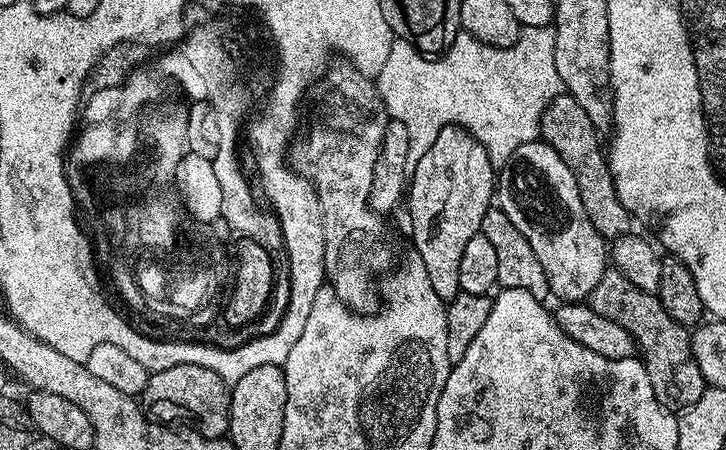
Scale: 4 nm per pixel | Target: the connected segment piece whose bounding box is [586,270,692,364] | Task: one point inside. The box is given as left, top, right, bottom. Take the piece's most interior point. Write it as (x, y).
(660, 339)

